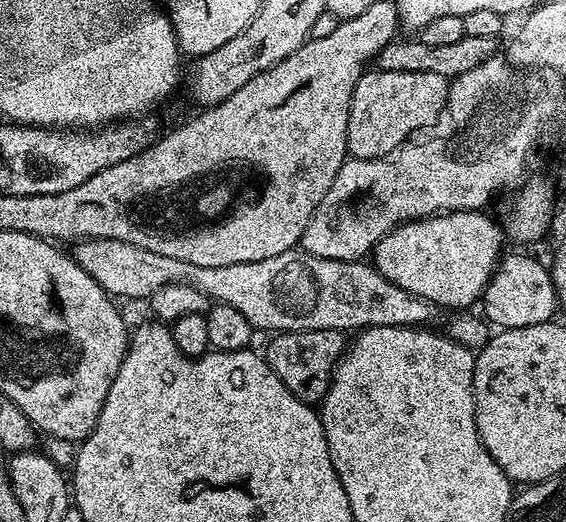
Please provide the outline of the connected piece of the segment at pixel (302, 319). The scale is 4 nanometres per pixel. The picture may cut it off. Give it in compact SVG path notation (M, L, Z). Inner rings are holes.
M83 239L75 242L73 247L72 258L78 262L80 269L84 269L84 273L93 277L111 297L117 297L119 300L142 299L146 301L164 285L186 283L207 295L214 303L223 303L244 313L244 317L248 317L248 321L259 332L336 329L347 333L357 333L363 327L430 325L433 324L430 322L440 315L440 308L436 304L400 289L400 285L392 285L392 281L385 279L378 272L377 267L366 261L356 263L332 261L328 257L316 257L307 251L295 249L280 253L276 257L264 257L264 261L205 267L192 265L188 261L176 261L176 257L160 257L160 253L152 253L152 249L140 249L140 245L128 245L128 241L115 239Z

